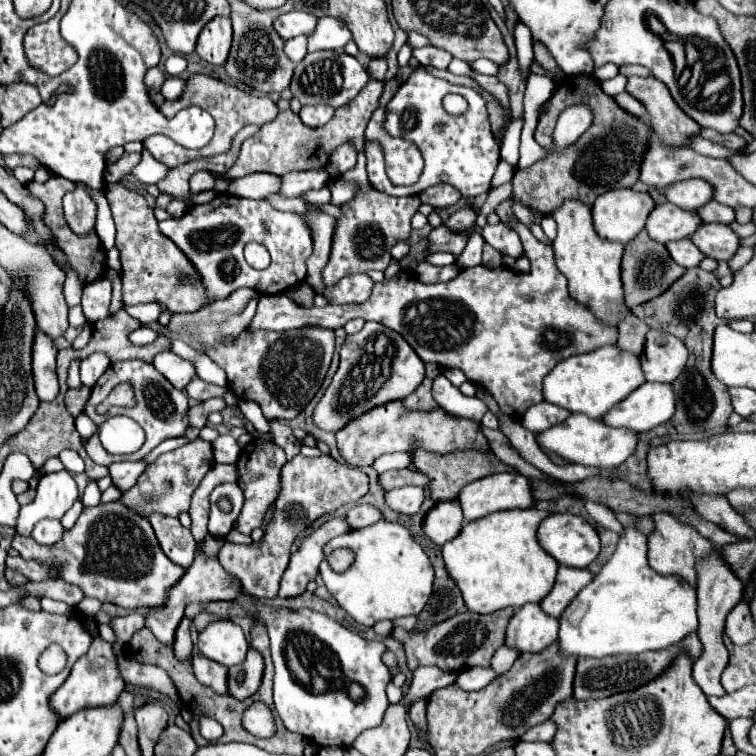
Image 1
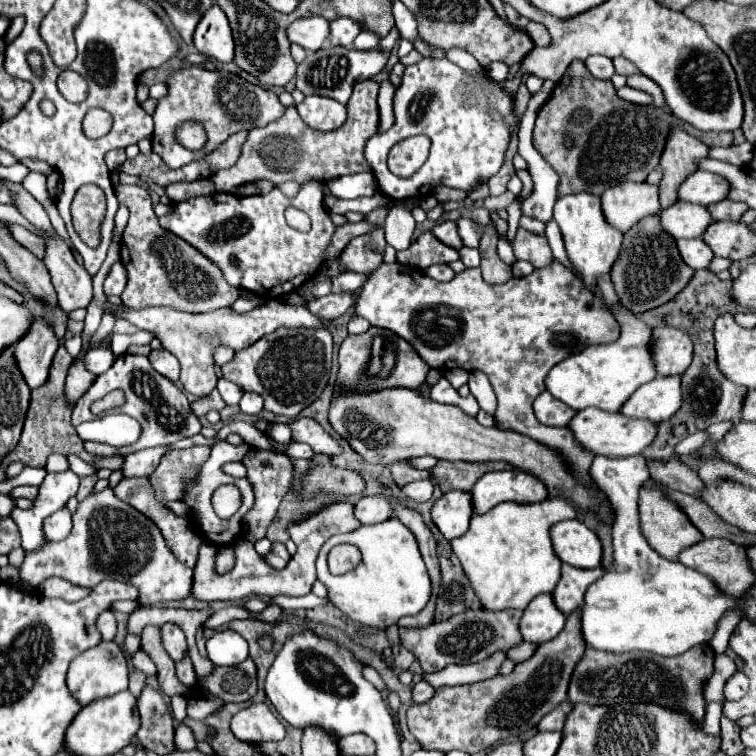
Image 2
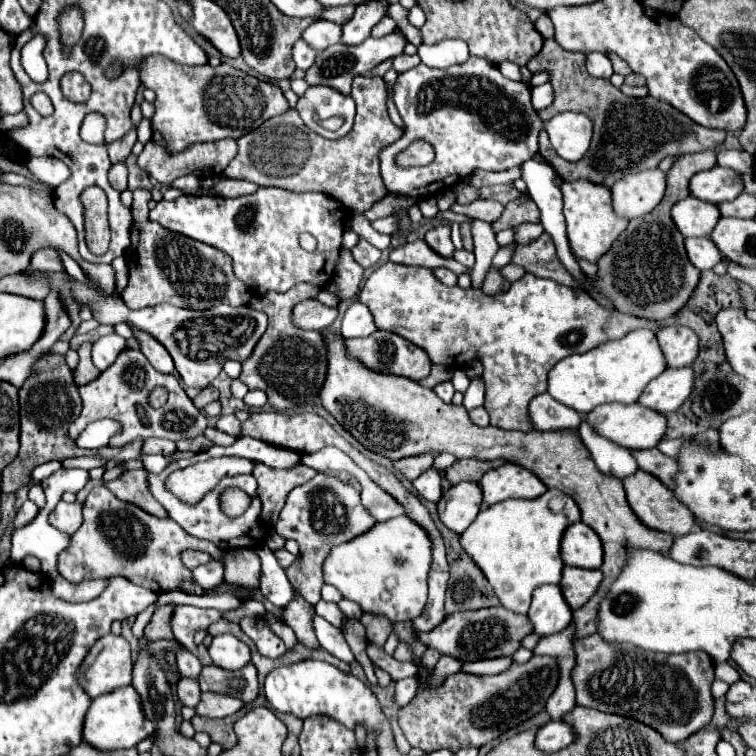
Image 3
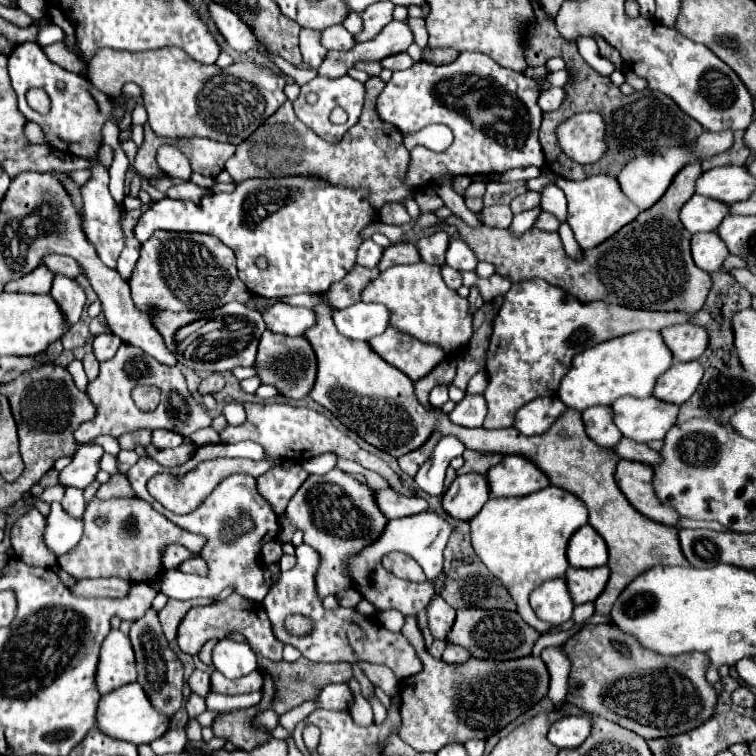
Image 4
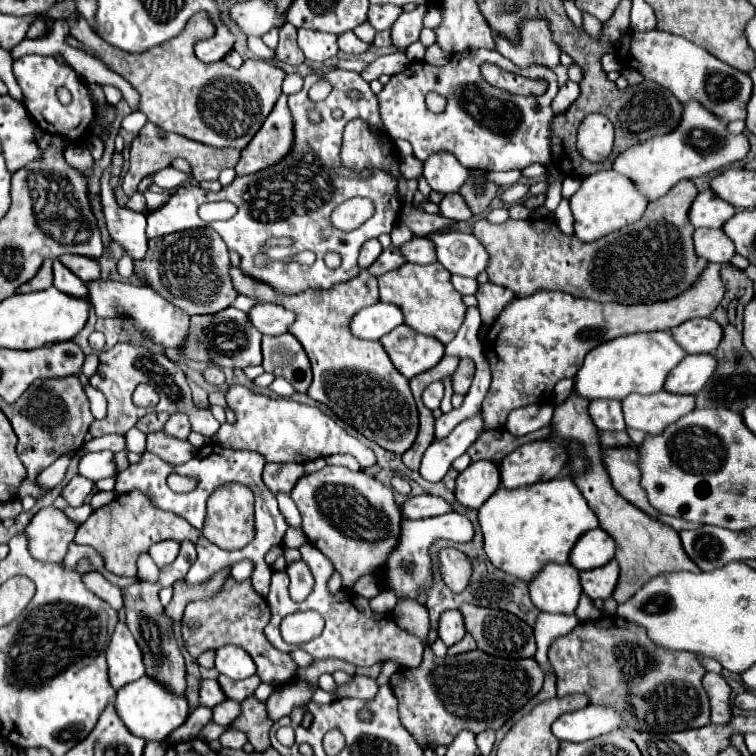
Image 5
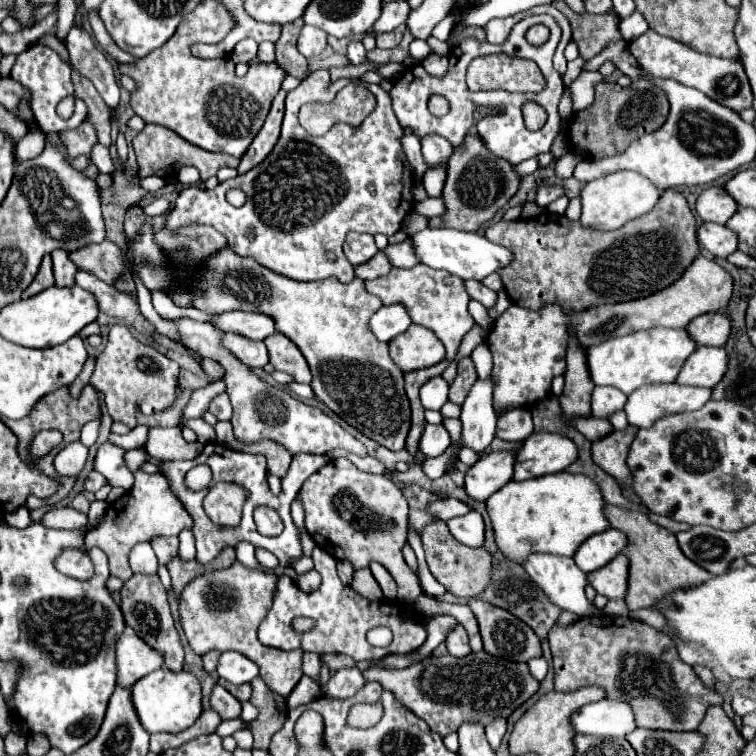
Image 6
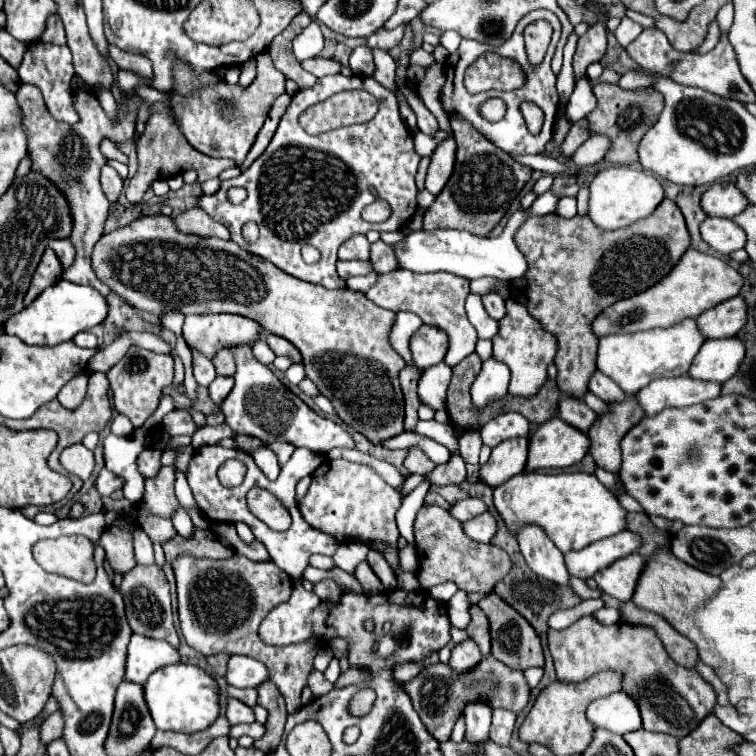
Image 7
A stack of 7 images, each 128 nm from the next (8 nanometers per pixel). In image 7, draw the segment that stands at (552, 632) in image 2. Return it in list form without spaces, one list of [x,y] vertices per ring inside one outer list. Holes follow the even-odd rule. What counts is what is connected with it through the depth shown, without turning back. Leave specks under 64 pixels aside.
[[[536,526],[522,528],[518,536],[518,544],[532,572],[554,584],[570,586],[570,572],[566,568],[564,554],[552,544],[552,540],[548,540],[548,536],[544,536],[540,528]],[[606,606],[606,608],[602,608],[602,610],[596,610],[592,616],[594,616],[598,622],[602,622],[602,624],[614,624],[614,622],[620,620],[618,610],[616,610],[616,608],[610,608],[610,606]]]

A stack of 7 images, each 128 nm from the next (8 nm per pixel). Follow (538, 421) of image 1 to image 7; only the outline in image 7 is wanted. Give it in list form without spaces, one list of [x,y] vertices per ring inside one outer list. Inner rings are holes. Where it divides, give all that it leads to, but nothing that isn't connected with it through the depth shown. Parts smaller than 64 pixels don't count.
[[[506,412],[490,420],[480,430],[480,436],[484,444],[488,444],[490,448],[496,448],[504,440],[518,438],[518,436],[530,436],[530,422],[518,412]]]

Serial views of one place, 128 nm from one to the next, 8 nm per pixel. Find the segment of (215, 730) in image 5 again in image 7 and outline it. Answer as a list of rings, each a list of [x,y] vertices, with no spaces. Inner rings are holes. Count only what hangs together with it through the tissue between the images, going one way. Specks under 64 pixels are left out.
[[[252,722],[252,724],[236,724],[230,728],[230,738],[240,738],[240,736],[250,736],[254,740],[258,740],[260,736],[264,734],[264,726],[258,724],[258,722]]]

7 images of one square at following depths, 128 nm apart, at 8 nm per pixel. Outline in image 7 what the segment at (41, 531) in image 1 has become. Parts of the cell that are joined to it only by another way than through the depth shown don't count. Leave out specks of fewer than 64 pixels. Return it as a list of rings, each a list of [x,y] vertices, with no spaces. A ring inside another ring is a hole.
[[[106,468],[100,470],[98,478],[96,478],[96,490],[102,494],[102,496],[110,496],[114,490],[120,490],[122,488],[122,480],[118,476],[114,476],[112,472],[108,472]]]

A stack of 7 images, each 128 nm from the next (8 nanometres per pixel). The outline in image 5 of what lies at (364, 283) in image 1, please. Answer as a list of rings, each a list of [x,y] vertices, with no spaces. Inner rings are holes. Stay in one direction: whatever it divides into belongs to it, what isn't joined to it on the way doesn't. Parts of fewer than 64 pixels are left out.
[[[258,304],[248,312],[252,324],[268,336],[280,336],[286,334],[292,322],[296,320],[296,314],[292,310],[286,310],[280,304]]]

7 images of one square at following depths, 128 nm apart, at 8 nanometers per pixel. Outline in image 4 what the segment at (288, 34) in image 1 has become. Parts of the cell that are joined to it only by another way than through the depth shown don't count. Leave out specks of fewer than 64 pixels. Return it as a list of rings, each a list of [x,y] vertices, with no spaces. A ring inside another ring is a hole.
[[[342,24],[322,30],[322,32],[320,32],[320,44],[322,44],[326,50],[348,50],[348,48],[354,46],[352,34],[350,34]]]

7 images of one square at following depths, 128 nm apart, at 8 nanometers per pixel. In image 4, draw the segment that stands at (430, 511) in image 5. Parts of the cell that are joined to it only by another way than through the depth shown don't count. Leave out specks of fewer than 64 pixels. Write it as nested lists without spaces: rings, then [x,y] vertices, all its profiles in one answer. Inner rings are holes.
[[[392,488],[374,490],[374,500],[376,500],[380,512],[384,512],[386,518],[402,518],[402,516],[412,516],[412,514],[428,510],[426,500],[422,500],[418,496],[414,496],[414,498],[400,496]]]

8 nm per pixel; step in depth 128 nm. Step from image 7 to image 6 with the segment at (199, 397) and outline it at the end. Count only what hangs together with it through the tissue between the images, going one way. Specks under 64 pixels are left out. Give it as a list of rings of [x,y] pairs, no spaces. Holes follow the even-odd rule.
[[[190,390],[182,392],[180,398],[178,398],[178,402],[172,404],[172,408],[166,408],[164,412],[158,412],[158,414],[145,416],[141,414],[140,411],[137,411],[137,423],[146,426],[174,426],[176,420],[180,418],[180,408],[184,408],[184,404],[188,402],[188,396],[190,396],[190,394],[192,394]]]

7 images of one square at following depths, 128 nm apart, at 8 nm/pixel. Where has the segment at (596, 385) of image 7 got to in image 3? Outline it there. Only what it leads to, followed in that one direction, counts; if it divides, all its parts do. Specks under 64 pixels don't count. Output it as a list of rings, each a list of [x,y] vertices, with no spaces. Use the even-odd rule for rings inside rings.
[[[584,422],[580,424],[580,436],[586,448],[590,450],[600,472],[610,474],[618,480],[624,480],[638,472],[636,458],[630,454],[630,450],[620,448],[618,444],[612,444],[610,440],[602,440],[602,436],[596,436],[596,432],[592,432],[588,424]]]

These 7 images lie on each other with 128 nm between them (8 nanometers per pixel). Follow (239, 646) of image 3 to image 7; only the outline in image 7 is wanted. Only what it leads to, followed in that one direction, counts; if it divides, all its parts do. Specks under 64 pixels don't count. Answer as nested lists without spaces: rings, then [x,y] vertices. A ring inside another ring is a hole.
[[[230,656],[226,680],[236,688],[256,688],[268,678],[268,670],[262,662],[248,656]]]

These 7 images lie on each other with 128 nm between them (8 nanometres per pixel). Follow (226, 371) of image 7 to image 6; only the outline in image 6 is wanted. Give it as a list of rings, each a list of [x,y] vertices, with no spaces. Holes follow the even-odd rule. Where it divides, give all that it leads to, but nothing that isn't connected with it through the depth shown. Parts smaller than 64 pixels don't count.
[[[204,358],[202,360],[202,370],[212,378],[212,380],[222,380],[224,378],[224,368],[220,364],[216,364],[214,360],[210,358]]]

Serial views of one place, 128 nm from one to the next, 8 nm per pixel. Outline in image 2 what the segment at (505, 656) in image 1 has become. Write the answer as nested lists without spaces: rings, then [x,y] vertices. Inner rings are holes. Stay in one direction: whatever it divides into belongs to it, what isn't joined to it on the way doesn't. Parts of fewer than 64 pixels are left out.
[[[522,642],[522,644],[514,646],[514,648],[510,648],[510,650],[506,652],[506,658],[508,658],[508,660],[512,660],[512,662],[522,662],[522,660],[526,660],[534,650],[536,650],[536,646],[534,646],[534,644]]]

